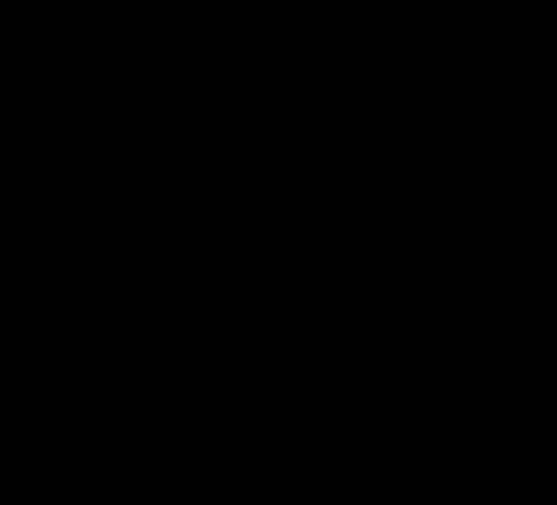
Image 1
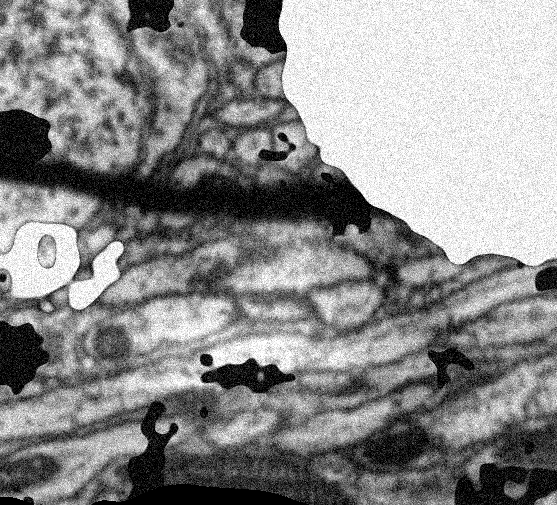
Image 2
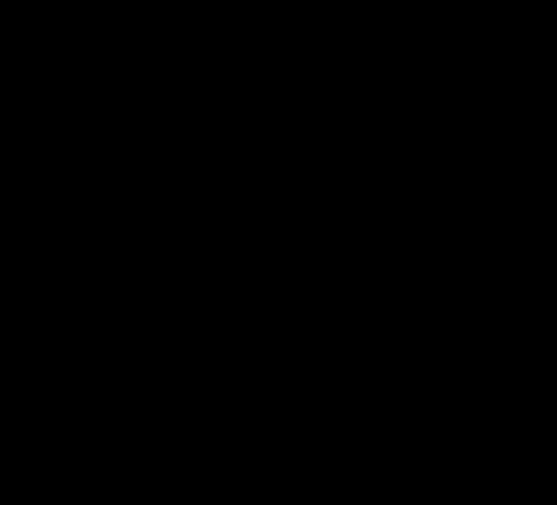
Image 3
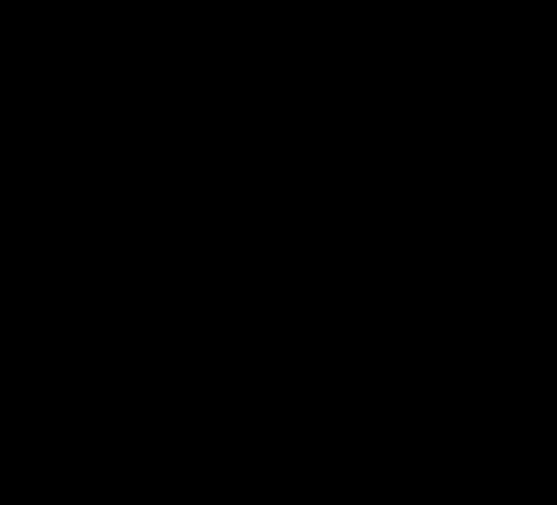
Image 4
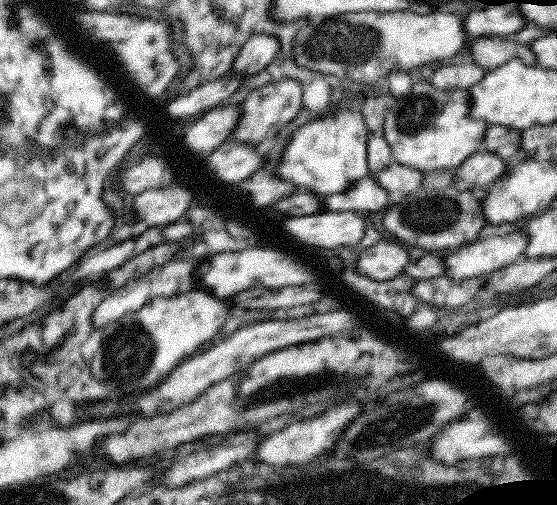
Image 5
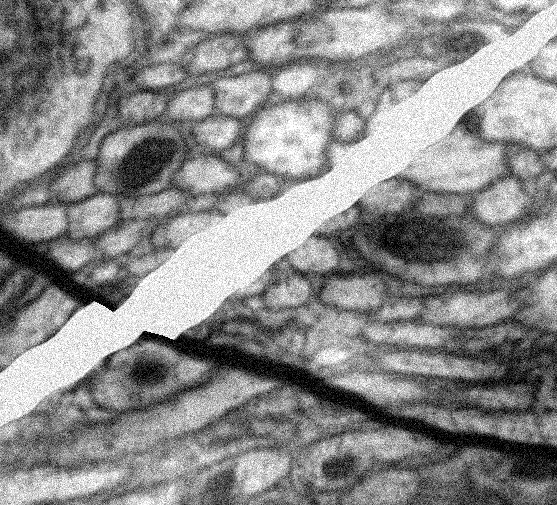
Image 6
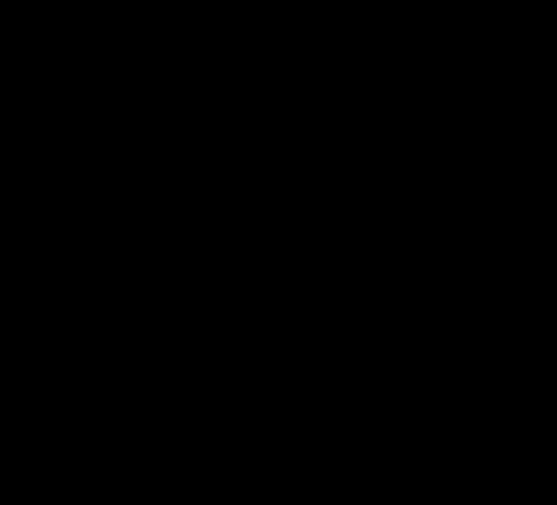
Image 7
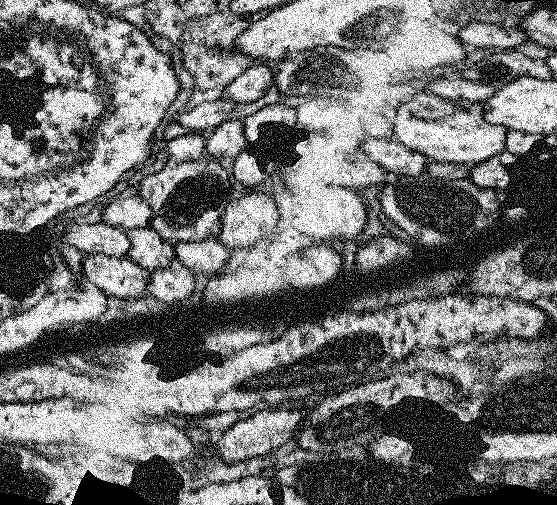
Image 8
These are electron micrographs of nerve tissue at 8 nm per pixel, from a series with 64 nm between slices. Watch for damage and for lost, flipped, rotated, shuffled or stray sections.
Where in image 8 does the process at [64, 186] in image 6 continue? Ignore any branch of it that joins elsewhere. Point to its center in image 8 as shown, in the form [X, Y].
[126, 215]

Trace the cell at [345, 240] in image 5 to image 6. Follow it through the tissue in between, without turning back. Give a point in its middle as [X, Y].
[306, 254]

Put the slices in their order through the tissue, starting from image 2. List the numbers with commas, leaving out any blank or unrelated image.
2, 5, 8, 6

